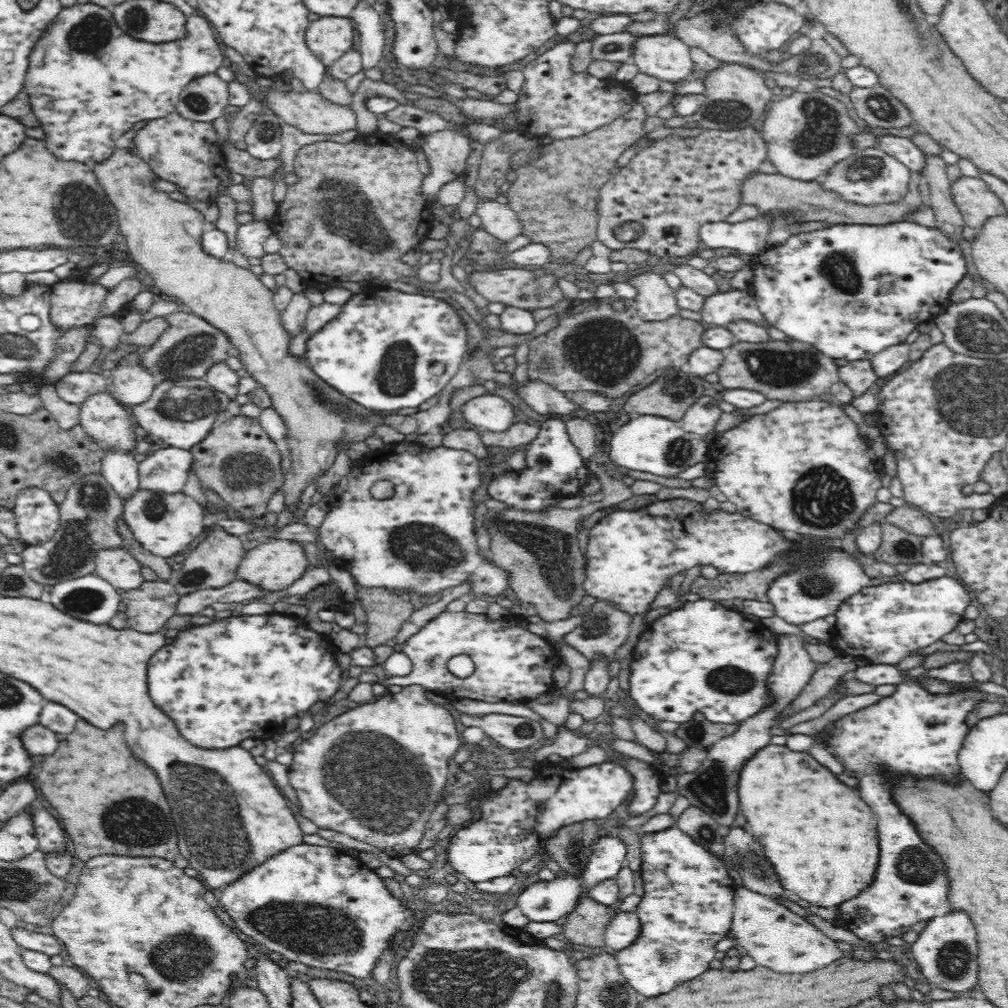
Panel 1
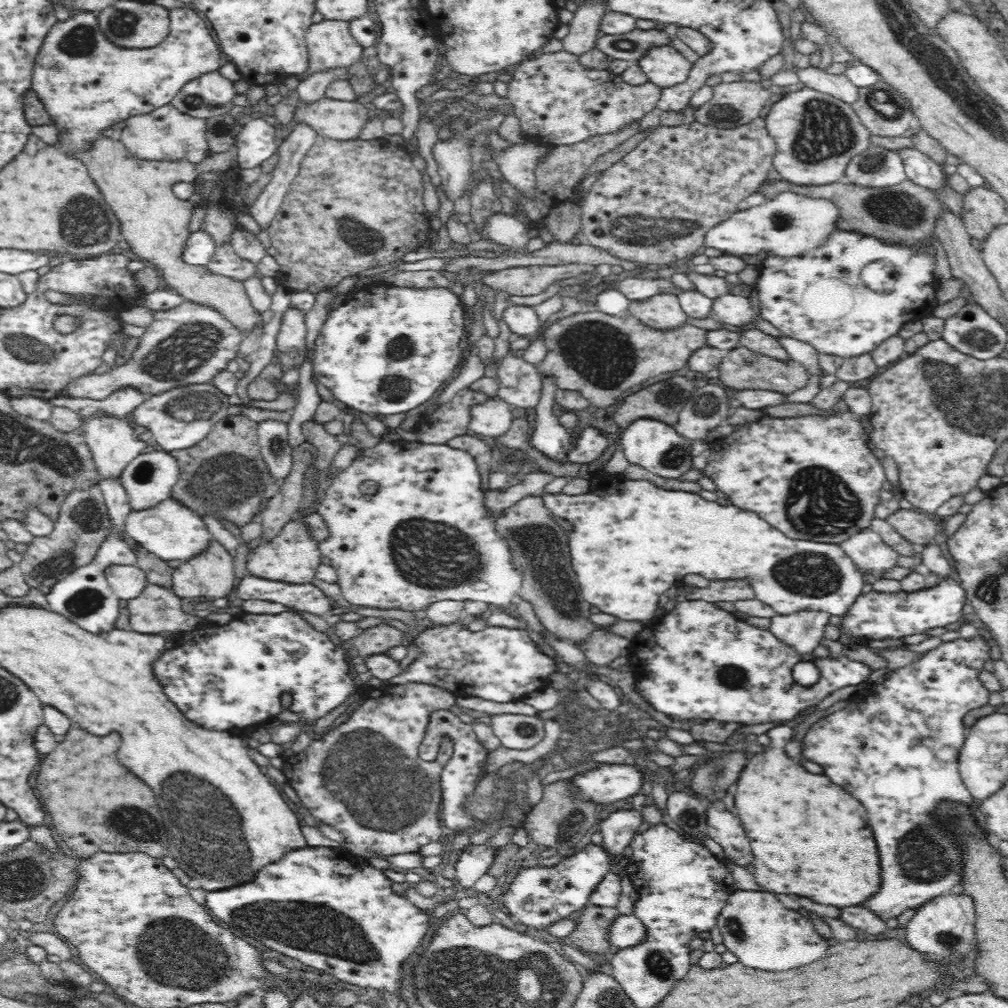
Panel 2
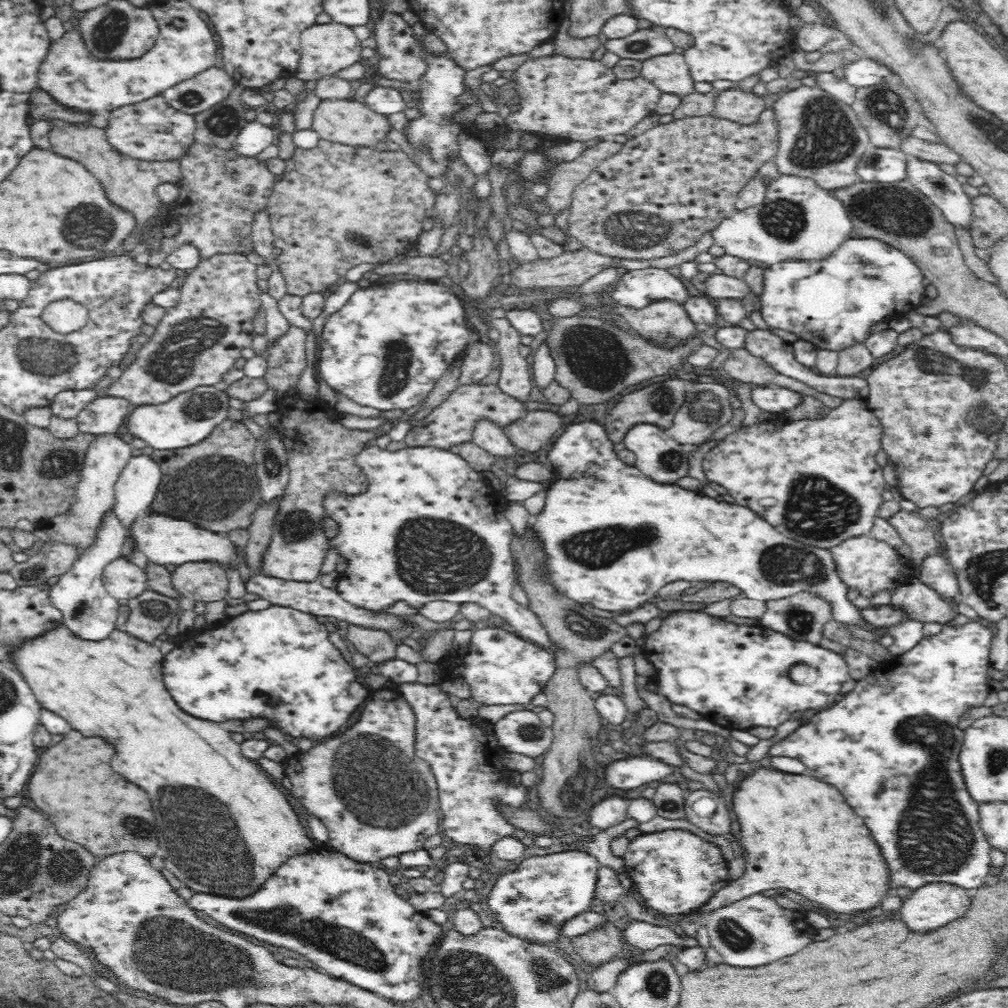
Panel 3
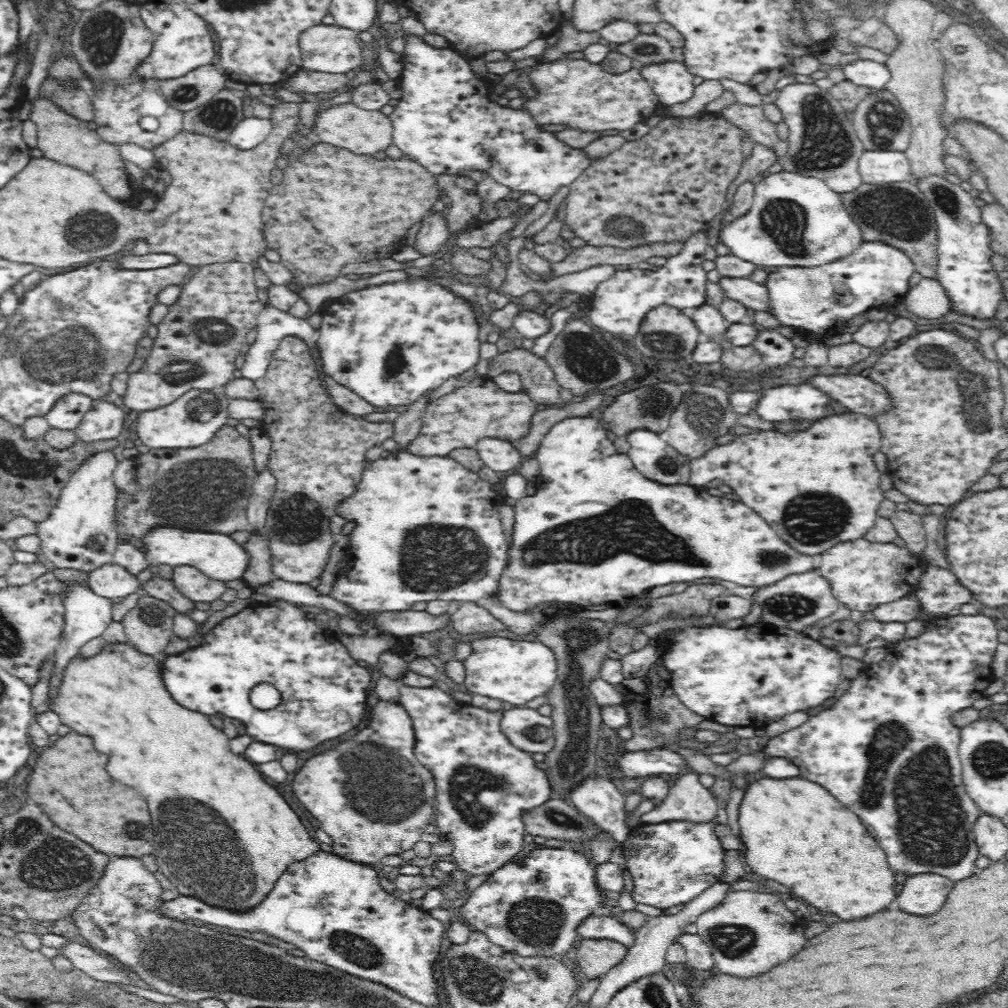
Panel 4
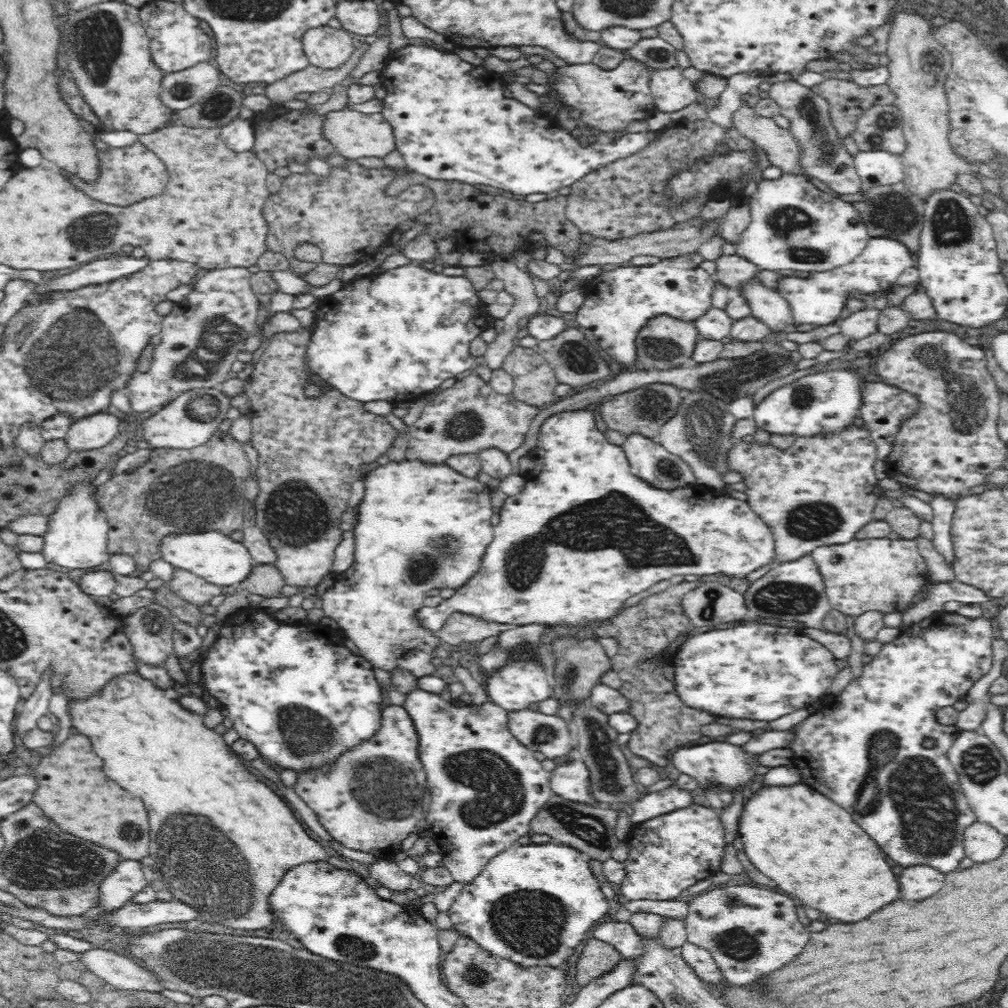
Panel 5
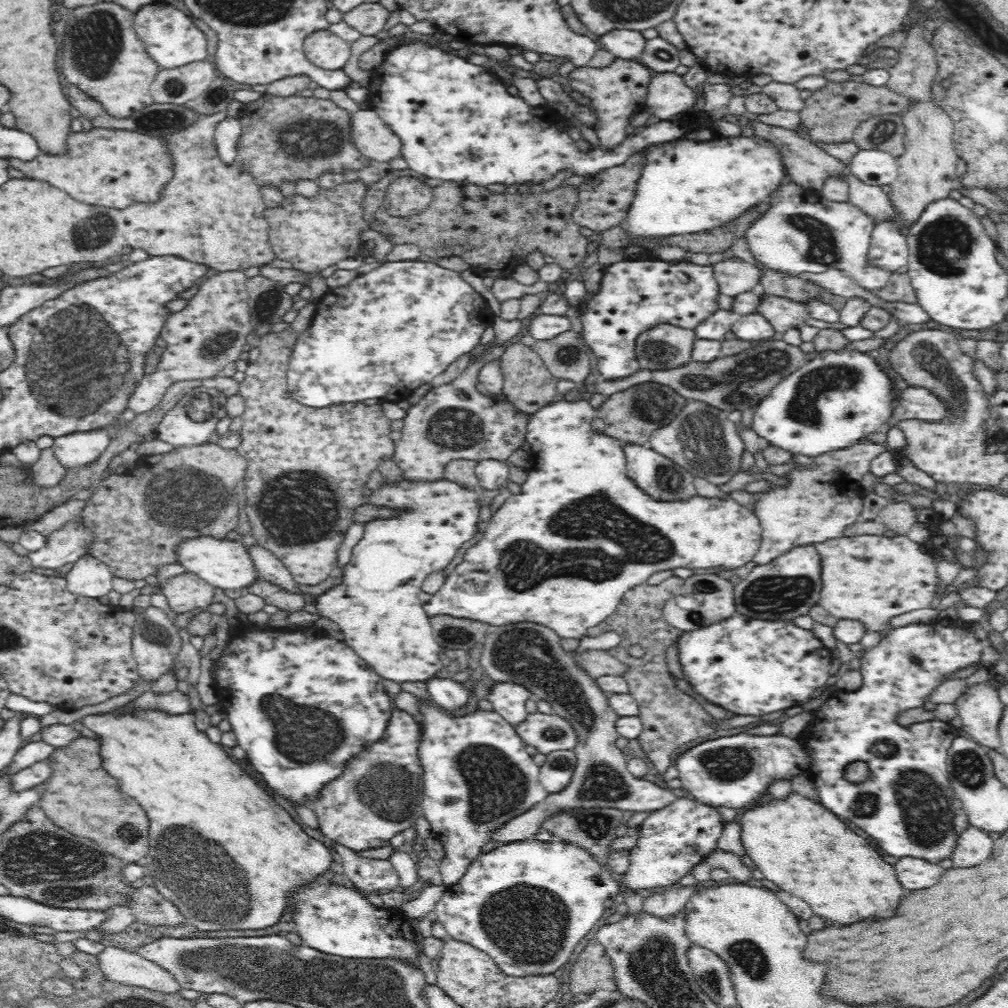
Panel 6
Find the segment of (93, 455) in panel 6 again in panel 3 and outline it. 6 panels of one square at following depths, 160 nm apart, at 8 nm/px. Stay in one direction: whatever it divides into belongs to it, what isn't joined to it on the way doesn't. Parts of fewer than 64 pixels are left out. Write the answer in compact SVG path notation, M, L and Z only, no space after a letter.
M106 394L99 396L77 418L80 433L96 437L107 434L120 435L129 402Z

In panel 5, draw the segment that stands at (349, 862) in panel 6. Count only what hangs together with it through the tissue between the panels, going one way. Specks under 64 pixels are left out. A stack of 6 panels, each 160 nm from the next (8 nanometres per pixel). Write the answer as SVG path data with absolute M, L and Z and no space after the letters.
M378 857L374 863L366 868L365 883L376 882L390 891L404 891L411 884L414 876L406 874L398 865L390 861L390 857Z

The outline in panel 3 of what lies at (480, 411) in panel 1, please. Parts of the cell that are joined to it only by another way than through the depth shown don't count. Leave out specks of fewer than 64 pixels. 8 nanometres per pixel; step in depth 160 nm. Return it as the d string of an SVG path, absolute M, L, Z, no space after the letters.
M480 422L475 426L472 442L496 458L508 460L518 454L519 448L510 442L504 430L490 422Z

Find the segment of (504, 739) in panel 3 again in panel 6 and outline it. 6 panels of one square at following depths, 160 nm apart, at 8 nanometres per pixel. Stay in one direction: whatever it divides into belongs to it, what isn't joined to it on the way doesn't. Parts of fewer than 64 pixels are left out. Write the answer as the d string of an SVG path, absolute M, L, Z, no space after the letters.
M530 713L516 728L525 745L535 746L538 753L548 755L553 751L573 750L578 745L577 732L562 716Z

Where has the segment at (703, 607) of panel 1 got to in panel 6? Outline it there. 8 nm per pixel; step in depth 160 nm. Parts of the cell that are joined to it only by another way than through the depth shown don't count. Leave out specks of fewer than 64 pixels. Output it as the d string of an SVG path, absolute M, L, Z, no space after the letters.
M738 615L728 616L704 628L682 633L677 639L678 656L687 680L704 698L733 714L761 716L778 708L796 706L830 678L832 650L807 630L788 620L760 620Z

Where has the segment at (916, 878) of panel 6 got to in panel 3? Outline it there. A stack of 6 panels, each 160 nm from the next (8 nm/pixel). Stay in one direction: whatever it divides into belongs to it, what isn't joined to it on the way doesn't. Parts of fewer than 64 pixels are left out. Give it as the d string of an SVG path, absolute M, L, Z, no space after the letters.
M929 881L902 902L900 916L916 932L942 926L964 914L967 890L942 881Z

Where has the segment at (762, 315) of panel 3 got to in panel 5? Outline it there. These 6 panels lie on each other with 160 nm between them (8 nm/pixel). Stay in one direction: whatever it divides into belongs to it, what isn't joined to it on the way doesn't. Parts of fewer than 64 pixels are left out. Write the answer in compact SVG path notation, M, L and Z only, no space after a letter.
M874 236L868 241L863 253L848 266L838 266L828 272L814 272L808 278L784 277L780 280L778 292L790 303L796 325L832 324L841 316L843 303L850 293L858 291L874 295L877 291L888 290L910 266L915 266L915 256L906 244L888 236Z

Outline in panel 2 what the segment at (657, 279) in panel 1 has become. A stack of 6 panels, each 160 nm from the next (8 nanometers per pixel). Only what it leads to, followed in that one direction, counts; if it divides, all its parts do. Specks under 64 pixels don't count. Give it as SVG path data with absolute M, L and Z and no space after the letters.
M654 296L650 300L644 300L643 303L631 304L629 315L642 323L642 325L651 330L658 330L659 332L670 332L678 330L686 325L687 315L684 313L679 302L679 296Z

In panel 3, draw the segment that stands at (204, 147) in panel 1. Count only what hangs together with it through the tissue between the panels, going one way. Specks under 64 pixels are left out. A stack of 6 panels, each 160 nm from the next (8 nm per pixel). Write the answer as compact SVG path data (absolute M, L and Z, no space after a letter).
M161 95L138 100L138 102L130 102L130 104L120 104L112 110L108 110L108 124L102 129L108 143L112 145L118 152L132 156L134 158L145 161L172 161L176 158L186 144L190 144L195 138L192 135L194 132L193 115L172 108Z

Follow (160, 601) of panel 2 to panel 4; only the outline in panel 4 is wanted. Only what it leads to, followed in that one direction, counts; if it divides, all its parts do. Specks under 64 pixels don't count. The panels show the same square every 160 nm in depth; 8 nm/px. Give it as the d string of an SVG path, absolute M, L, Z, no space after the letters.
M141 598L121 620L126 642L141 655L154 658L172 644L173 615L168 604L157 599Z

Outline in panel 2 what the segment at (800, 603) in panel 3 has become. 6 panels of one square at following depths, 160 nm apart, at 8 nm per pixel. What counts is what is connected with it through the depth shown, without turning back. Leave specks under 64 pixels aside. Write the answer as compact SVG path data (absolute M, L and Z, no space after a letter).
M800 608L788 614L775 613L770 616L769 631L798 652L806 654L820 646L824 628L830 622L830 614L815 608Z

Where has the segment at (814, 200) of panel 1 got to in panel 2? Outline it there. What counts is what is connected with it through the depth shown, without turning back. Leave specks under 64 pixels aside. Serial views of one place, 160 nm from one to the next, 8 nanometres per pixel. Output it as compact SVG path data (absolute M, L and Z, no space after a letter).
M910 179L902 181L895 186L862 186L861 184L843 181L819 187L803 187L787 183L784 180L770 183L764 182L759 190L767 196L774 196L776 192L791 190L804 196L819 196L827 198L837 204L844 216L844 230L856 232L864 236L872 236L882 240L884 244L900 245L908 249L914 249L920 253L930 253L935 258L934 244L938 242L937 224L946 212L946 207L928 189L914 184Z

